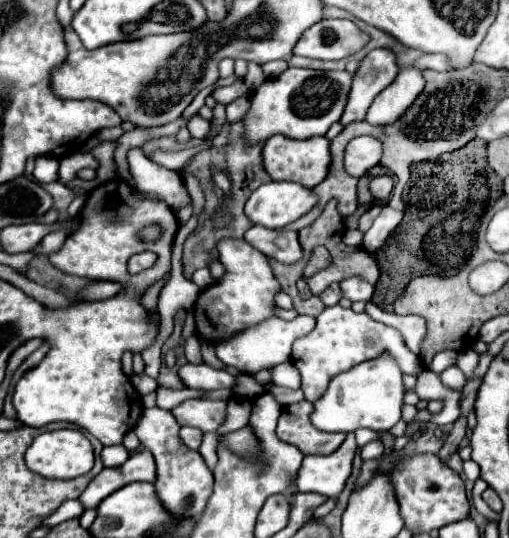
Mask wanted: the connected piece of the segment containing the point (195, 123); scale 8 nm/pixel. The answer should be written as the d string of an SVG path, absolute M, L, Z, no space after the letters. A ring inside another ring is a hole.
M196 114L196 116L192 116L190 122L188 122L188 130L190 130L192 138L202 138L202 140L204 140L204 138L208 136L208 132L210 132L210 122Z

